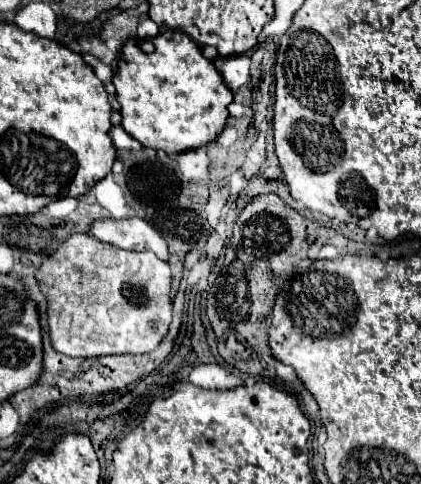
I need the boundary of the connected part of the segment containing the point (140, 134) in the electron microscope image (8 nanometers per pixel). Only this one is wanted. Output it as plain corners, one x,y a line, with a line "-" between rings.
168,29
148,41
154,45
152,53
142,51
136,39
128,39
122,45
118,69
112,77
112,83
116,87
116,99
120,103
122,127
126,129
128,135
138,139
144,147
152,147
156,151
162,149
166,153
182,153
182,151
196,149
200,145
210,143
224,129
224,123
228,119
226,107
234,99
232,91
224,85
214,63
204,59
200,45
192,41
186,33

